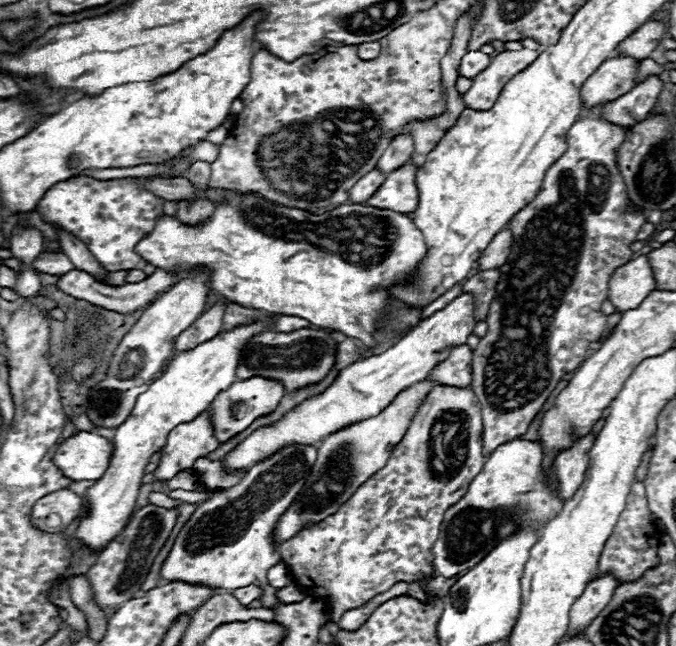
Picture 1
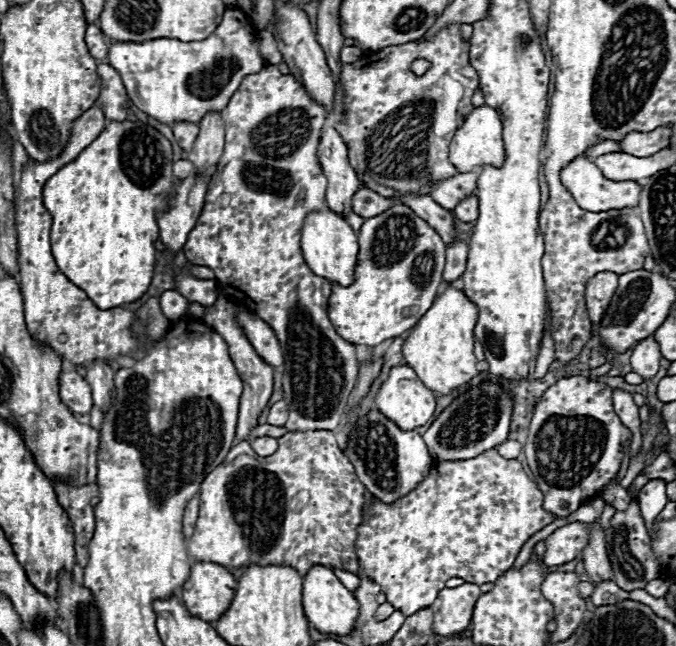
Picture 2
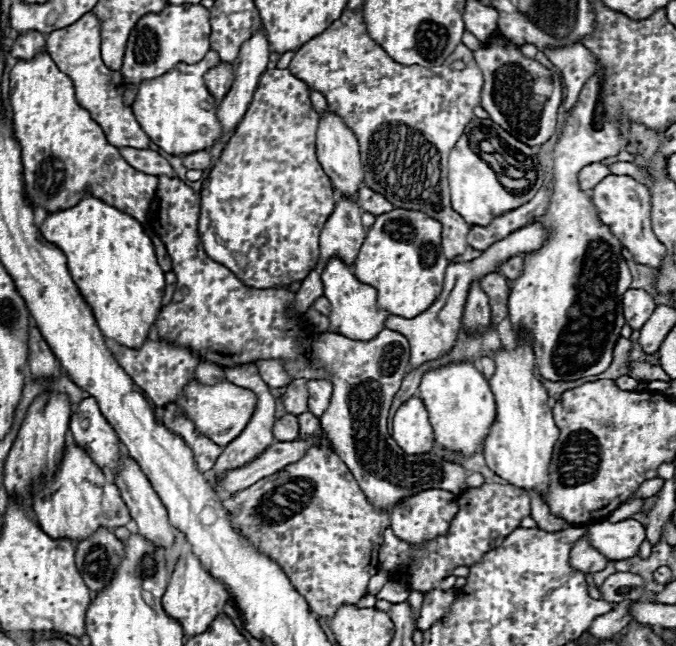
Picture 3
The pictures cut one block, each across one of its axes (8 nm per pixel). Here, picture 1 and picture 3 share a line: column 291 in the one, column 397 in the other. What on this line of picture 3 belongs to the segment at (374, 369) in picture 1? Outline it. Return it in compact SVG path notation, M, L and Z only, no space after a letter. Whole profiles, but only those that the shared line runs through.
M418 396L400 406L392 424L392 438L406 454L426 454L434 446L428 412Z

